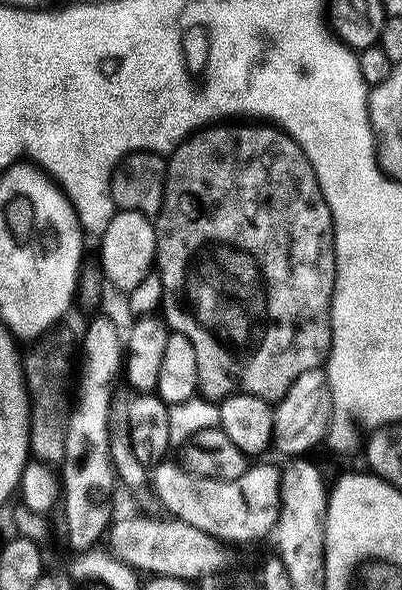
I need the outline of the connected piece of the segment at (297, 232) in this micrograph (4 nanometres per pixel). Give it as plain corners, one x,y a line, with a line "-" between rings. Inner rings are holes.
217,123
212,127
206,127
196,135
190,136
181,142
173,150
167,161
165,171
165,194
161,204
161,212
155,218
155,228
157,231
157,260
155,262
155,272
161,276
163,283
163,299
161,309
163,310
163,320
170,330
174,333
181,333
187,339
191,339
191,347
195,347
195,367
197,368
197,387
200,396
209,402
220,403
226,397
232,397
234,393
250,393
256,397
261,397
270,403
280,401
281,397
303,375
303,371
320,369
326,364
329,348
333,346
333,324
329,316
333,310
333,292
337,282
337,253
333,249
333,216
327,207
325,197
321,194
321,184
317,182
317,176
313,170
313,164
307,159
307,155
299,148
292,137
286,135
281,129
269,123

